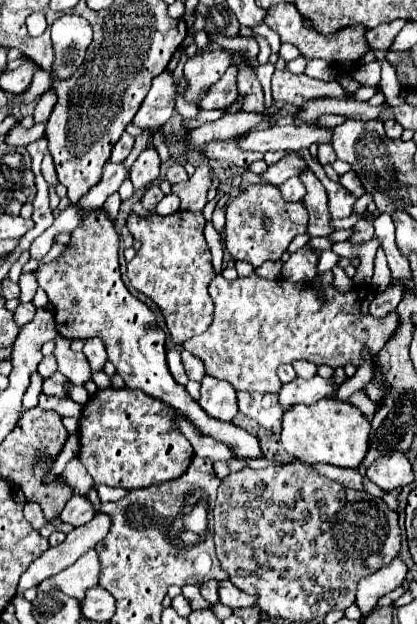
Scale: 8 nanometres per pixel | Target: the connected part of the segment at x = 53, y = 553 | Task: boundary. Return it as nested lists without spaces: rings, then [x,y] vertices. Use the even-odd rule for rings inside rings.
[[[98,513],[94,521],[76,527],[72,533],[68,533],[62,545],[50,547],[22,573],[18,583],[18,595],[22,595],[30,587],[38,587],[44,579],[76,563],[78,557],[82,557],[90,547],[94,547],[98,541],[106,537],[108,529],[110,529],[110,517],[106,517],[106,513]]]

